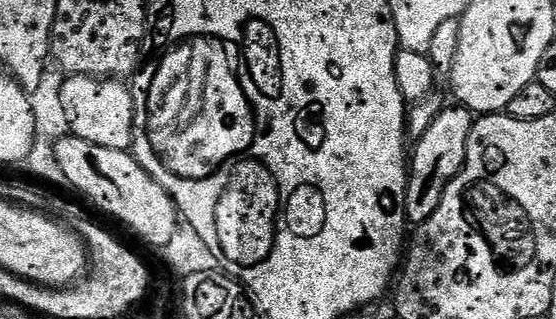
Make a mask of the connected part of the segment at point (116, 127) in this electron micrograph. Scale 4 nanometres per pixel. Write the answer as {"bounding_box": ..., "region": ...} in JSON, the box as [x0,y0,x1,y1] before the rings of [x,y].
{"bounding_box":[61,75,133,149],"region":[[[69,75],[61,85],[61,113],[69,124],[68,132],[87,143],[95,143],[95,147],[108,149],[133,148],[133,95],[128,84],[117,79],[102,79],[99,77],[79,77]]]}

